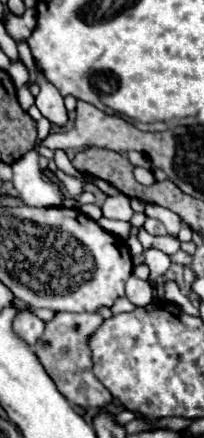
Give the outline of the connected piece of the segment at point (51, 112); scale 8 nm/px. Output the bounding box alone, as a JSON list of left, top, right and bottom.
[36,73,68,127]

